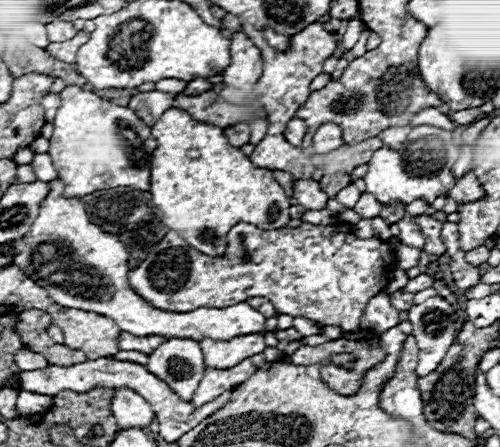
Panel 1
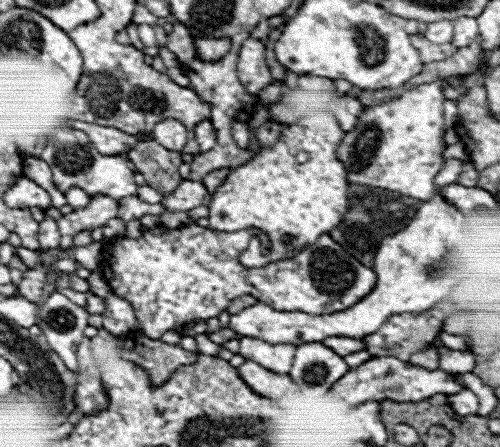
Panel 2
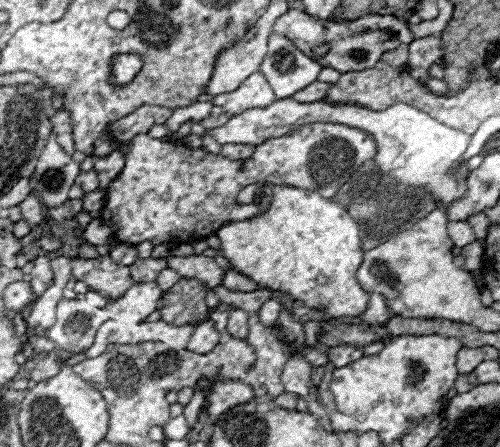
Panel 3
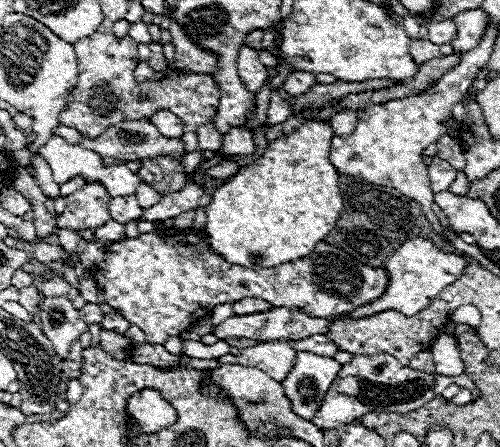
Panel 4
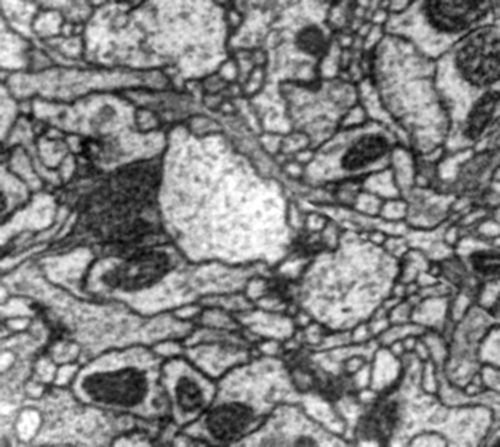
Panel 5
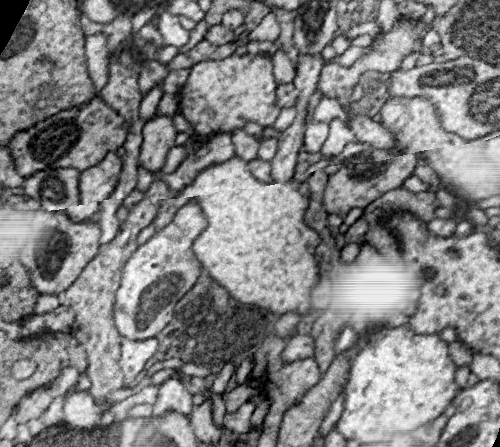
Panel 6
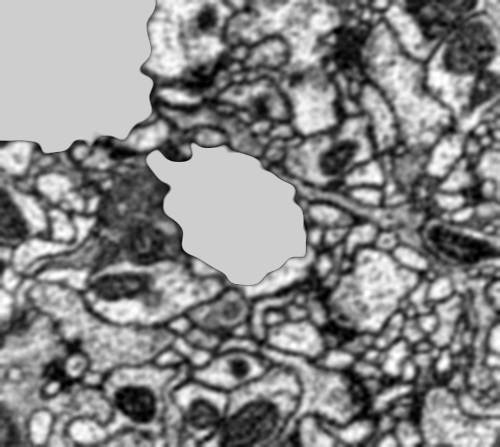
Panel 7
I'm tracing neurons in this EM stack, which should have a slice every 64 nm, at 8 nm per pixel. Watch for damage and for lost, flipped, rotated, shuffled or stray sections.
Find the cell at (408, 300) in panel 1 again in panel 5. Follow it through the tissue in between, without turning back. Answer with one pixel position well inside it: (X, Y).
(400, 315)

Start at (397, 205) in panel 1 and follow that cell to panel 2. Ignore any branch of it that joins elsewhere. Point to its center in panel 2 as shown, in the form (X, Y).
(100, 209)

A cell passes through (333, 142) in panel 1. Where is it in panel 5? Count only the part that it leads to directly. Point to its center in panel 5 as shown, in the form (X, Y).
(357, 116)

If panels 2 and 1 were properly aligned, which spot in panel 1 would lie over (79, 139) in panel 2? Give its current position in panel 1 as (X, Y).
(420, 139)

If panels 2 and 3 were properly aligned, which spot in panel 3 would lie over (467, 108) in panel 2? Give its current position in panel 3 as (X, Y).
(498, 292)

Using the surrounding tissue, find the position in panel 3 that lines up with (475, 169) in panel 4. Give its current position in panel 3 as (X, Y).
(492, 231)

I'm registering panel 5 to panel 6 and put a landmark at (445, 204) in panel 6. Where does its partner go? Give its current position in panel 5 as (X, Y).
(356, 73)

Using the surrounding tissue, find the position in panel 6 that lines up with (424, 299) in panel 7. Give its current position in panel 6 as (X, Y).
(250, 35)

